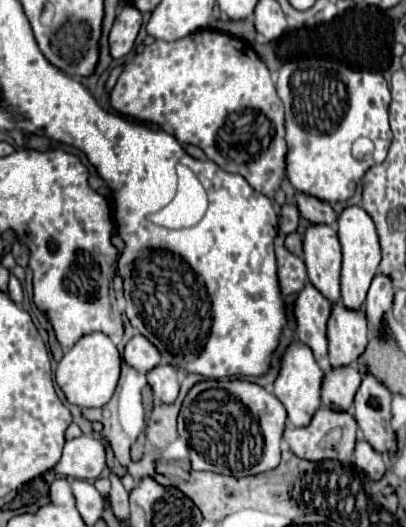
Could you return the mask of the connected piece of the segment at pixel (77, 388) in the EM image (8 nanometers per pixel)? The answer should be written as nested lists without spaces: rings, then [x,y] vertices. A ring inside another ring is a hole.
[[[88,333],[72,345],[56,367],[56,383],[66,399],[78,407],[102,407],[114,395],[120,377],[120,353],[104,333]]]

